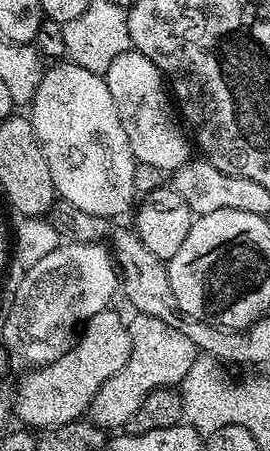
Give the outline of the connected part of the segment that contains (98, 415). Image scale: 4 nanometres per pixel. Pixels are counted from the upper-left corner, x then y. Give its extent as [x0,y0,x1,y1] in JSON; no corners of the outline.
[89,313,197,431]

